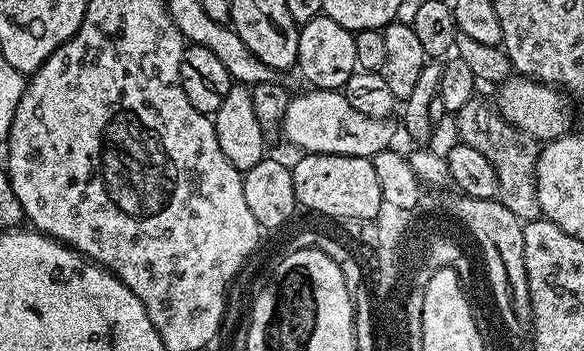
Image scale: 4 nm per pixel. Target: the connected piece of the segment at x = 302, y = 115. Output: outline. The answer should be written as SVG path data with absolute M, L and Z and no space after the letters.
M308 89L305 95L293 94L286 105L282 135L301 152L310 155L349 155L371 159L373 155L389 150L396 131L387 118L375 119L360 113L350 105L343 90L322 91Z

